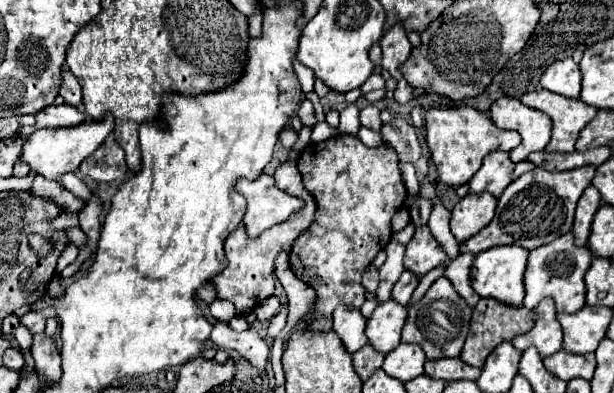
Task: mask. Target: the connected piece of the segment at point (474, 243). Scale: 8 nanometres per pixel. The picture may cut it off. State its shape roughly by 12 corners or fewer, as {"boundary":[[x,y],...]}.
{"boundary":[[595,166],[535,168],[501,194],[489,228],[461,242],[533,250],[571,232]]}

